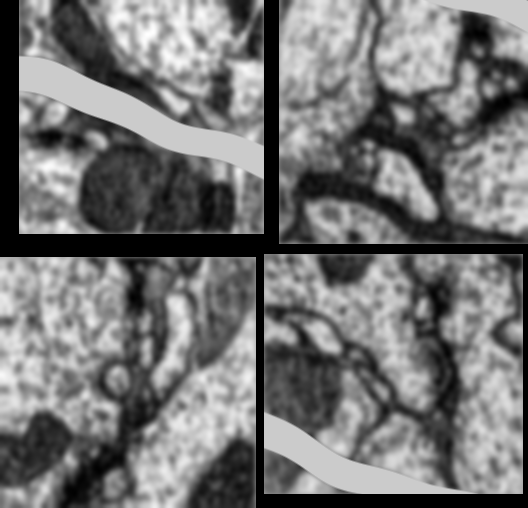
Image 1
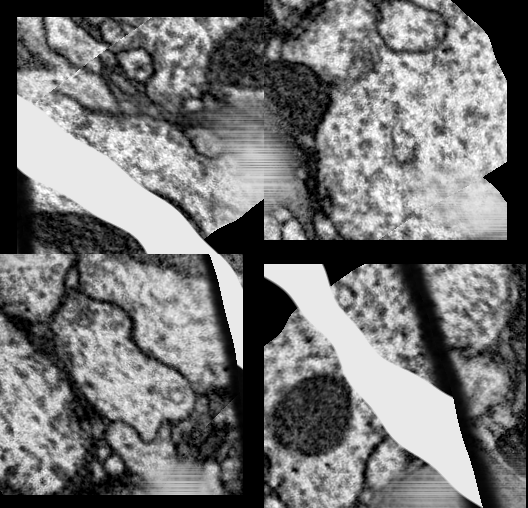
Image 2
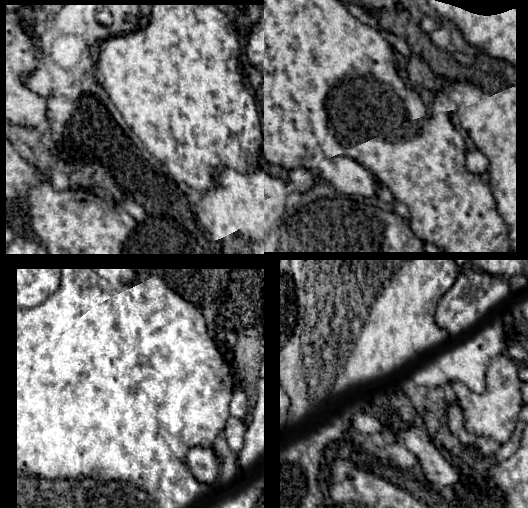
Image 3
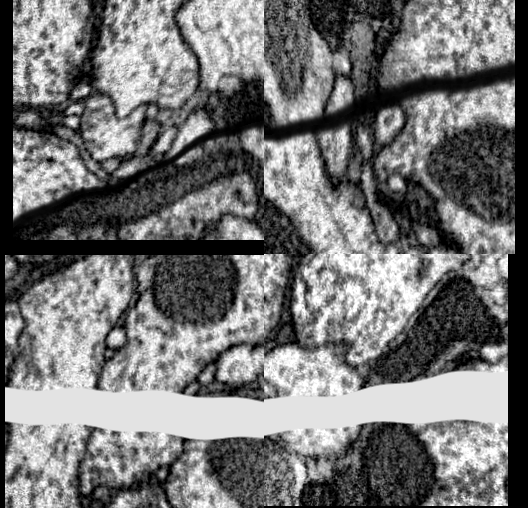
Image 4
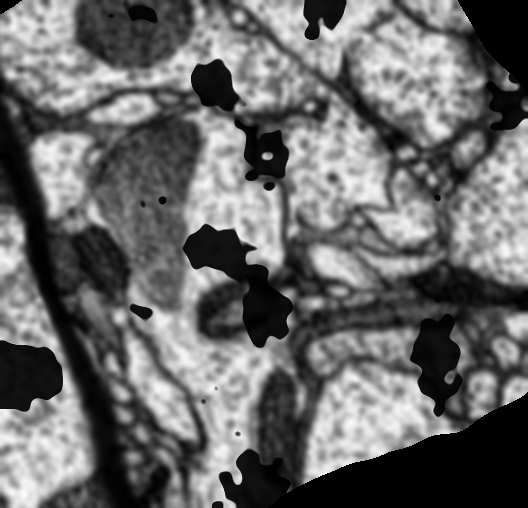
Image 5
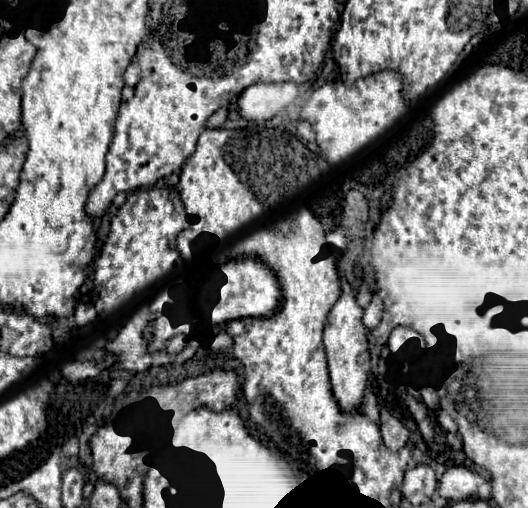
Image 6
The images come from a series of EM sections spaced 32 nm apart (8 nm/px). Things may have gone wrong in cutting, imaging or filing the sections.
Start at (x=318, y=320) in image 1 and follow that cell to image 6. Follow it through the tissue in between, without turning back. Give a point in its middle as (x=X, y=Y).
(x=261, y=102)

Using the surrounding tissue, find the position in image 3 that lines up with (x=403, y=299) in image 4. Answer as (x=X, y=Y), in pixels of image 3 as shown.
(x=145, y=120)

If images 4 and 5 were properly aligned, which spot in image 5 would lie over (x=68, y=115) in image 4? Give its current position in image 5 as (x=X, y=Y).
(x=431, y=169)

